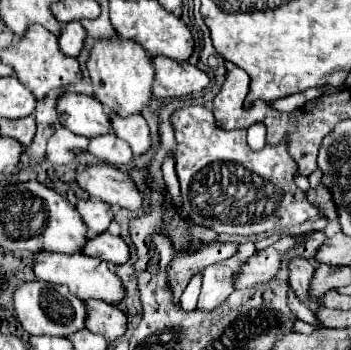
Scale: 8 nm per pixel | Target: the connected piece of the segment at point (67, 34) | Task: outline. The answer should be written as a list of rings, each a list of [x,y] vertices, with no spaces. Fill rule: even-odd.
[[[79,21],[65,23],[61,29],[61,37],[59,37],[61,51],[65,51],[71,57],[79,57],[79,53],[83,51],[83,45],[85,45],[85,37],[87,37],[87,31]]]

